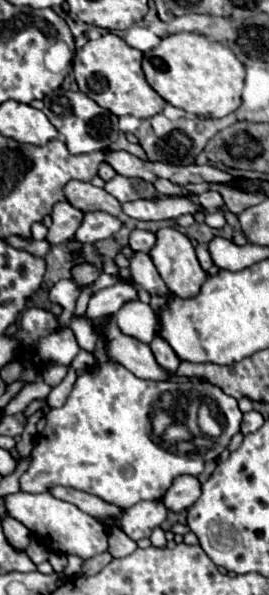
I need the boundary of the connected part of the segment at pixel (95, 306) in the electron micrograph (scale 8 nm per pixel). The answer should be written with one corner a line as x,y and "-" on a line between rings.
117,282
109,288
99,290
95,296
91,296
89,300
89,308
87,308
87,318
101,318
105,314
117,314
123,304
139,300
135,286
127,284
127,282

